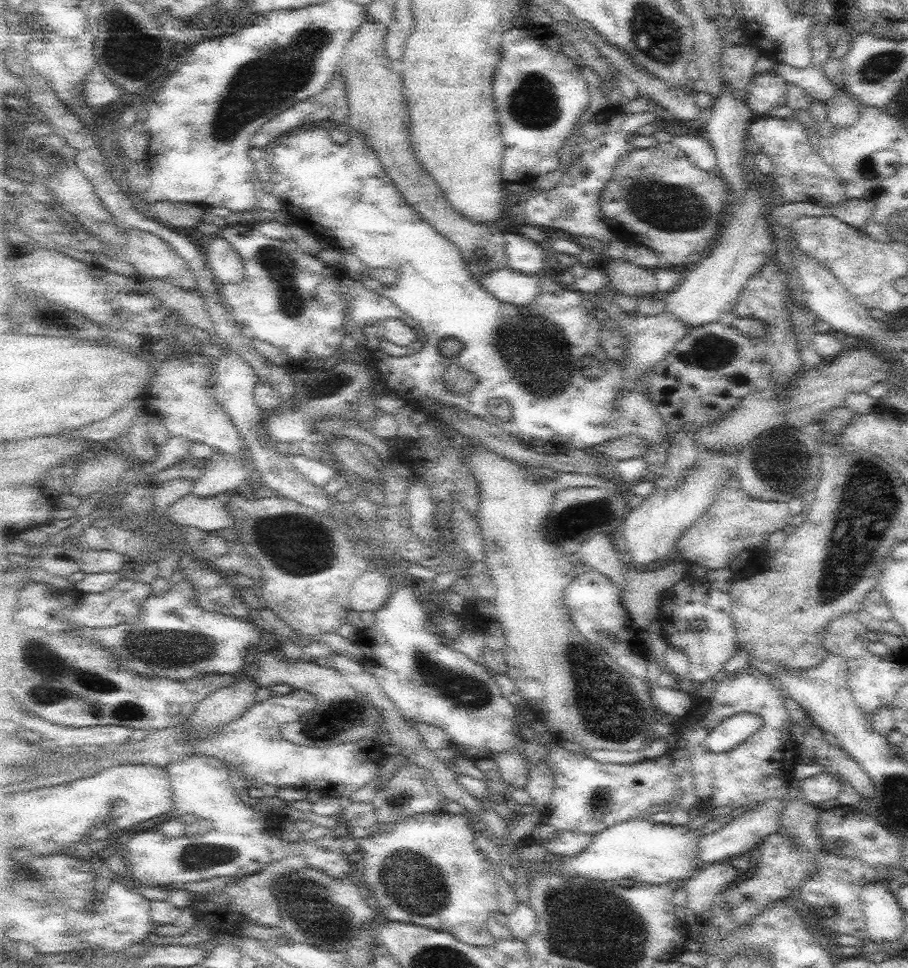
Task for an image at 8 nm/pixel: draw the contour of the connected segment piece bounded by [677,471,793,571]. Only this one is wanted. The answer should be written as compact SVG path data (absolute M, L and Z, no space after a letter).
M735 472L722 487L720 494L703 514L677 542L682 559L692 565L708 569L721 570L729 567L731 562L740 555L742 550L756 549L768 539L770 534L791 527L792 516L789 502L768 502L754 498L742 490L740 479Z

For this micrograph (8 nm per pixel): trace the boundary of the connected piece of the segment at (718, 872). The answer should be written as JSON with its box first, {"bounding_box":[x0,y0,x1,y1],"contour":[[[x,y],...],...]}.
{"bounding_box":[685,862,736,918],"contour":[[[715,862],[704,867],[697,875],[685,882],[687,891],[687,908],[700,918],[708,915],[713,905],[713,900],[721,893],[726,885],[735,884],[736,869],[727,863]]]}

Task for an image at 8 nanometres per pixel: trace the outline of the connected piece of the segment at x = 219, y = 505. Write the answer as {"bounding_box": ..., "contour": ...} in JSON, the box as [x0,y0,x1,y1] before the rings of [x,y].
{"bounding_box":[166,492,234,533],"contour":[[[190,492],[171,504],[166,514],[170,524],[192,526],[209,533],[234,524],[234,517],[222,496],[204,498]]]}

